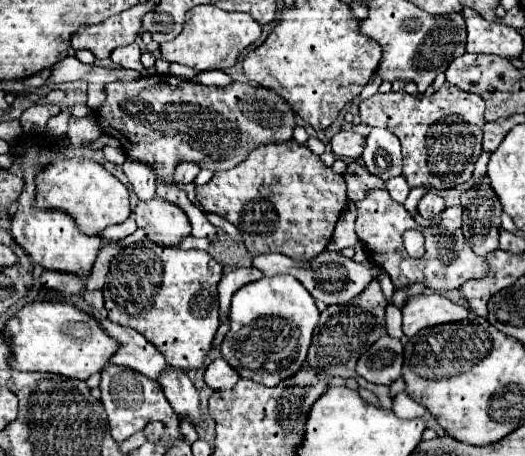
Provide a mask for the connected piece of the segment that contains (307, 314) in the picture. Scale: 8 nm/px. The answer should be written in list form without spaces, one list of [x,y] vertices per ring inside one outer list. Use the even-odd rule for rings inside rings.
[[[262,277],[234,293],[230,305],[230,331],[222,343],[222,355],[240,377],[248,377],[268,387],[278,385],[300,369],[318,319],[320,311],[312,295],[296,277]]]

